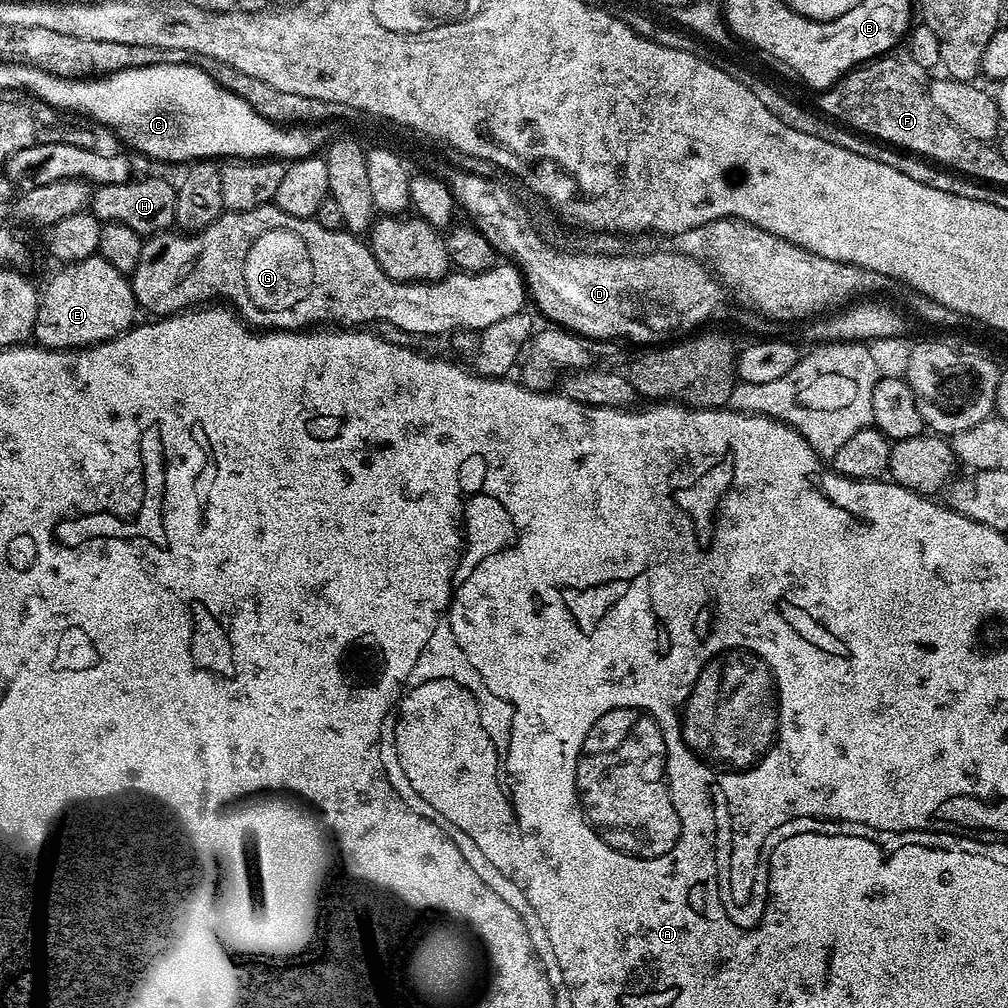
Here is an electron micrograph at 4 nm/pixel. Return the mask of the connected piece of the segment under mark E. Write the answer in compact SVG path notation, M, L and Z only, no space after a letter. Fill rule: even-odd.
M97 254L82 262L65 264L59 270L61 272L42 288L40 309L38 310L34 333L35 343L39 347L59 348L61 350L92 347L94 350L98 350L98 344L121 336L137 323L138 305L132 293L131 279L116 270L102 255Z

